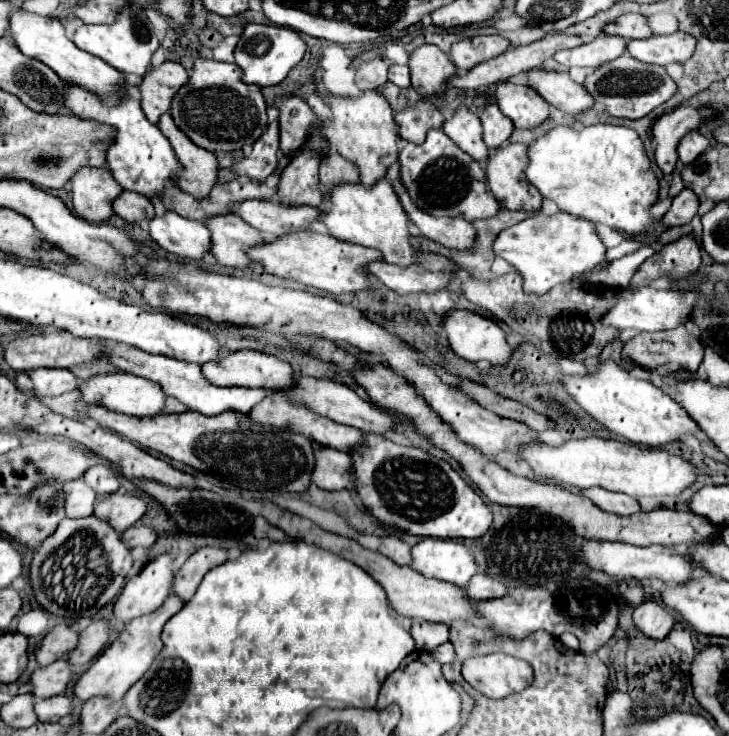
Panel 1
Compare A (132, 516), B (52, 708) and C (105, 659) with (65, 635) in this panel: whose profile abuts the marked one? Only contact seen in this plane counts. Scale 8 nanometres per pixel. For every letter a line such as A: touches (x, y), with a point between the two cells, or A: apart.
A: apart
B: apart
C: apart

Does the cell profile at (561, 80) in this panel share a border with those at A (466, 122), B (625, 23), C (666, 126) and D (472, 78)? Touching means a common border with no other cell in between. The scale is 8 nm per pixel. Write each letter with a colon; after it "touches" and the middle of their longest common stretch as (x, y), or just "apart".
A: apart
B: apart
C: apart
D: touches (532, 69)

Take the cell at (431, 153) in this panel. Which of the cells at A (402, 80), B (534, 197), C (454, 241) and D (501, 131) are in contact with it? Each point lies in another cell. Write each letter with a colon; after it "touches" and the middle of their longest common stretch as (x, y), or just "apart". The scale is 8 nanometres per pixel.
A: apart
B: touches (489, 188)
C: touches (419, 206)
D: apart

